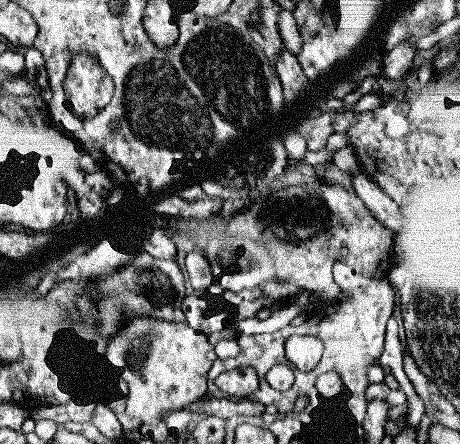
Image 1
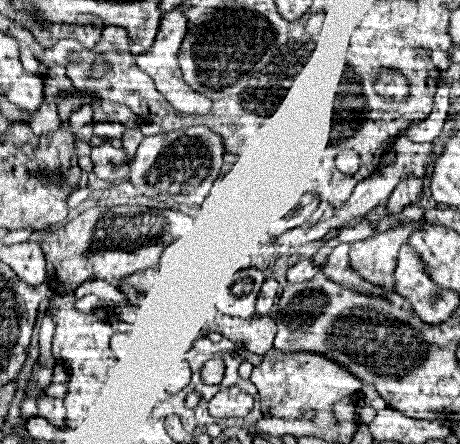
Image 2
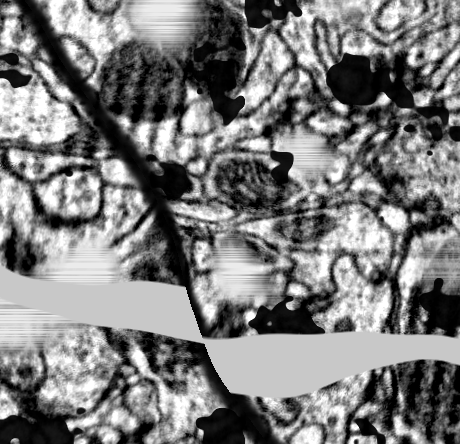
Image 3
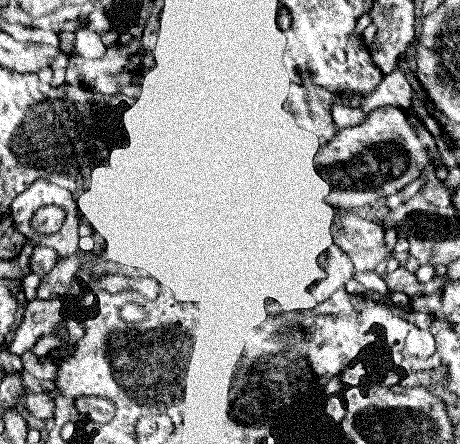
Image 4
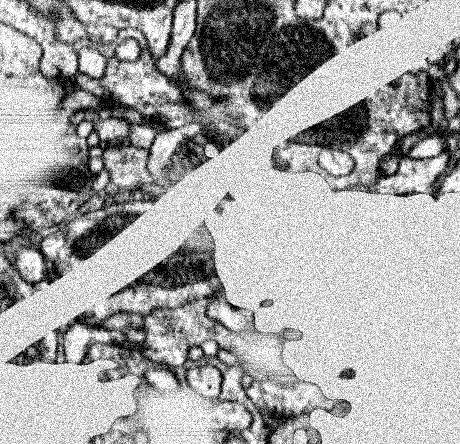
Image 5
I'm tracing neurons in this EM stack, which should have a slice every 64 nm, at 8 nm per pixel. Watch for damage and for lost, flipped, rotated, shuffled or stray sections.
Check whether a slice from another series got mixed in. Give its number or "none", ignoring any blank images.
none

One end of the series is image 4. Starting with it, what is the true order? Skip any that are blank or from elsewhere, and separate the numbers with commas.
4, 5, 2, 1, 3

